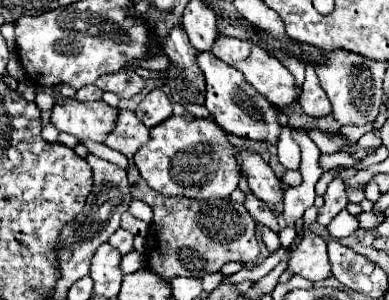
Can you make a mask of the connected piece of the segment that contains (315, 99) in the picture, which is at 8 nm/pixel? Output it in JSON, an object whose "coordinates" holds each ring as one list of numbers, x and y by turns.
{"coordinates":[[305,65,305,69,307,69,307,77,305,77,305,83,303,83,303,93,299,97,299,105,303,107,303,111,309,117,329,115,331,105,329,105,329,99,325,97,325,91,321,89,321,85,317,81,317,75,313,73,313,67]]}

